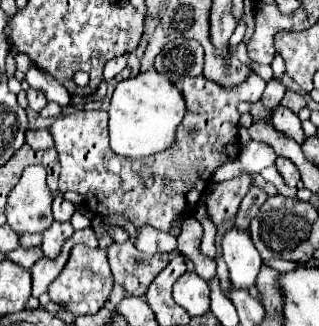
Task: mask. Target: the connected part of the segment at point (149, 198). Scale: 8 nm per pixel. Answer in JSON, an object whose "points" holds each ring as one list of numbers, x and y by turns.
{"points":[[251,74,241,86,237,86,233,90,225,90,215,82,209,82,207,78,197,76,197,78,185,78,179,84,179,88,181,88,181,94,183,94,185,104,187,104,187,112,183,118,185,126,181,126,181,128,177,126,177,142,173,142,173,146,169,150,153,154,153,168,147,168,147,170,133,168,133,160,111,152,109,132,107,132,107,112,103,112,103,110,77,110,69,116,59,116,53,122,53,126,49,128,53,142,55,142,55,150,59,154,59,162,61,162,59,192,73,190,73,192,81,194,87,200,85,206,93,214,105,214,105,216,107,214,125,214,135,224,135,228,149,224,157,230,167,232,171,228,173,220,193,214,195,204,201,198,203,190,207,188,209,178,213,176,215,168,229,162,229,160,235,160,239,156,237,104,241,100,261,100,261,94,265,90,265,80,261,80,257,74]]}

